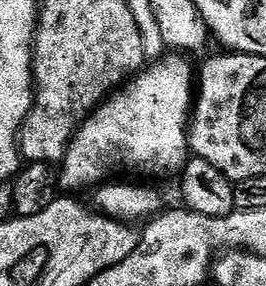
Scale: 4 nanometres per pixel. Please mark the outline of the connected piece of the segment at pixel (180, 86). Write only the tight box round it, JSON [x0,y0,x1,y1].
[59,56,195,191]

